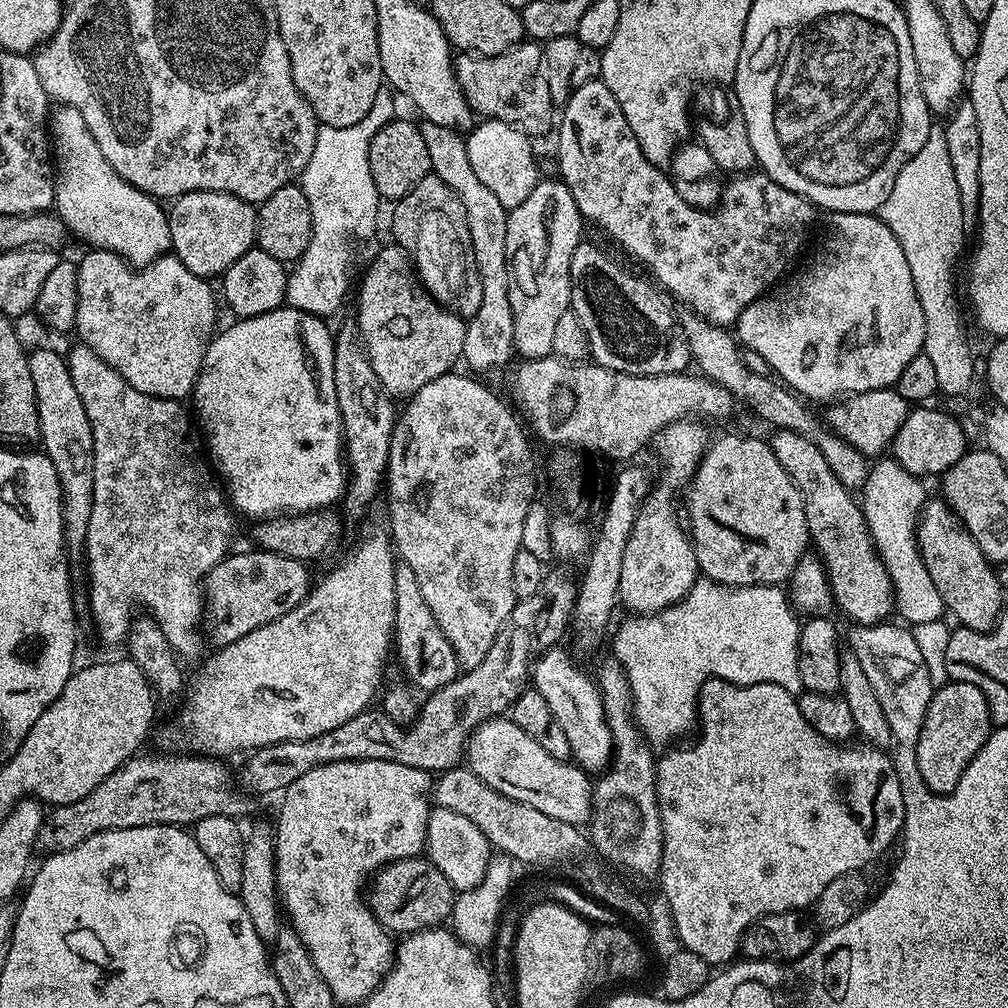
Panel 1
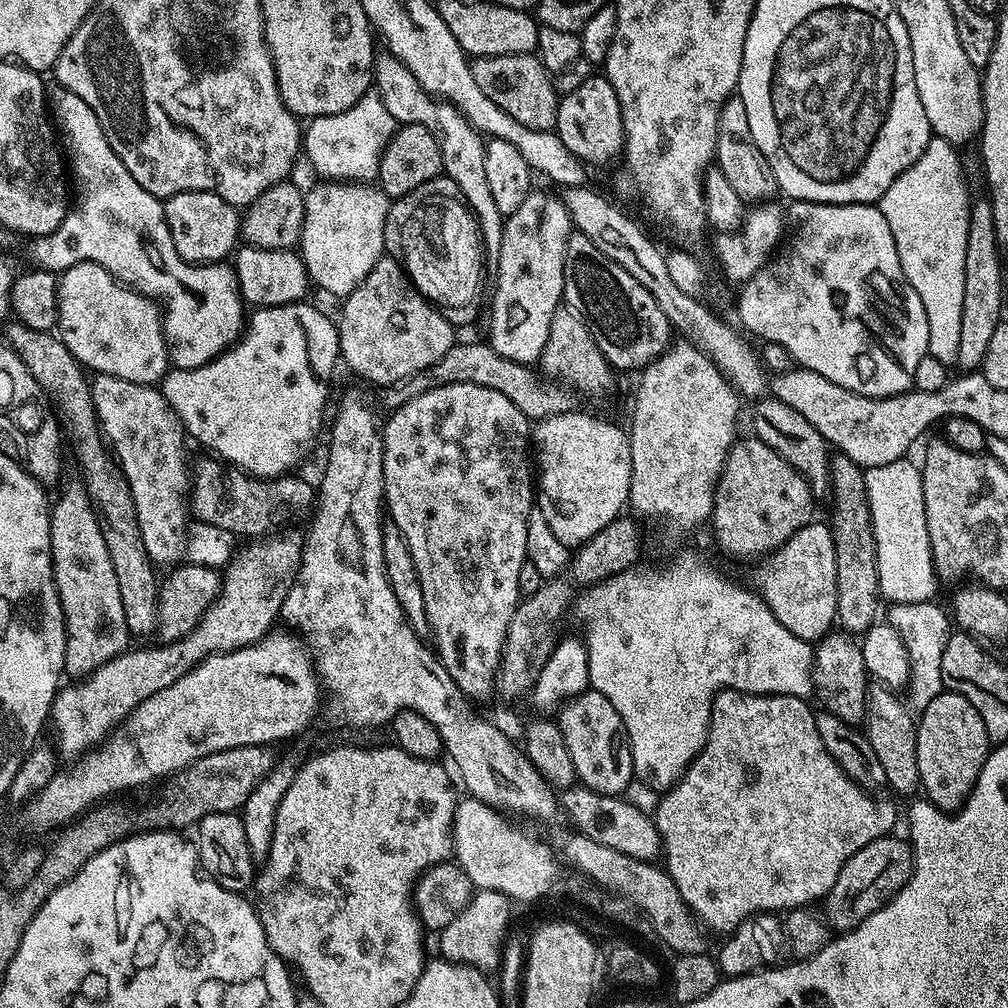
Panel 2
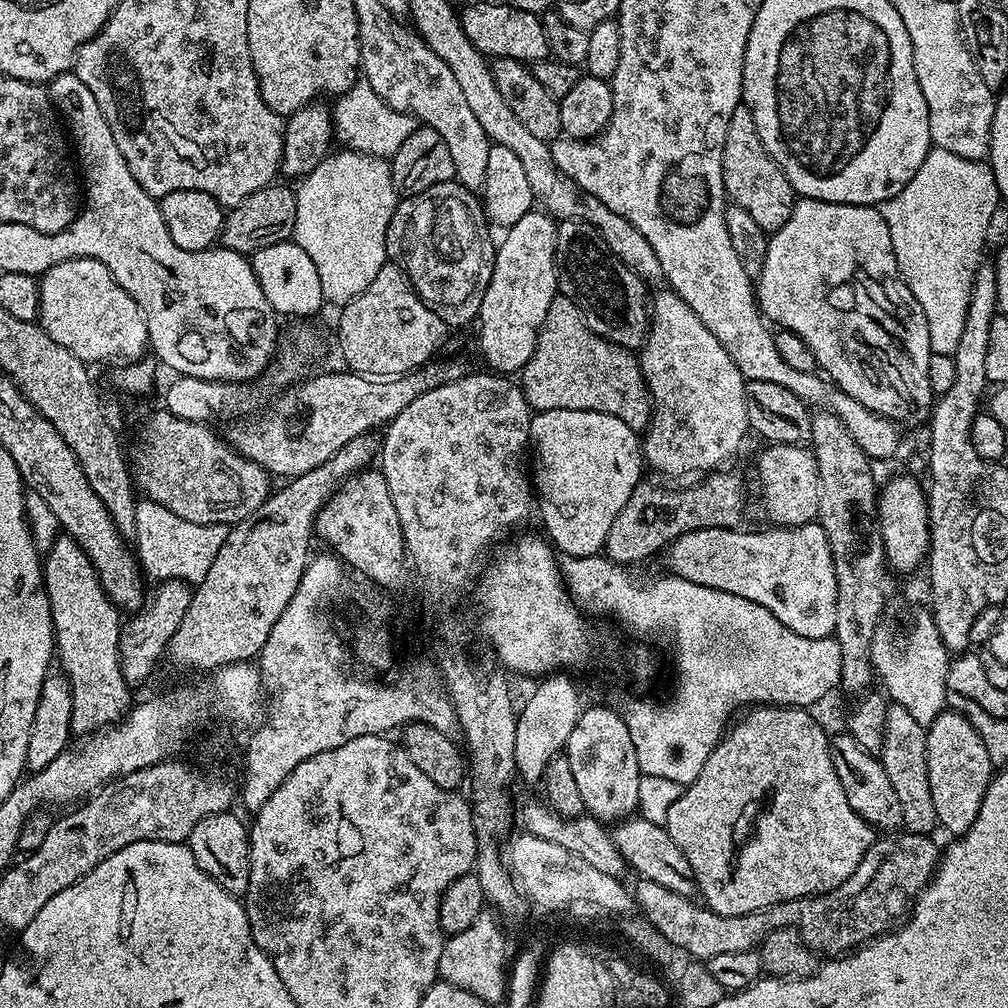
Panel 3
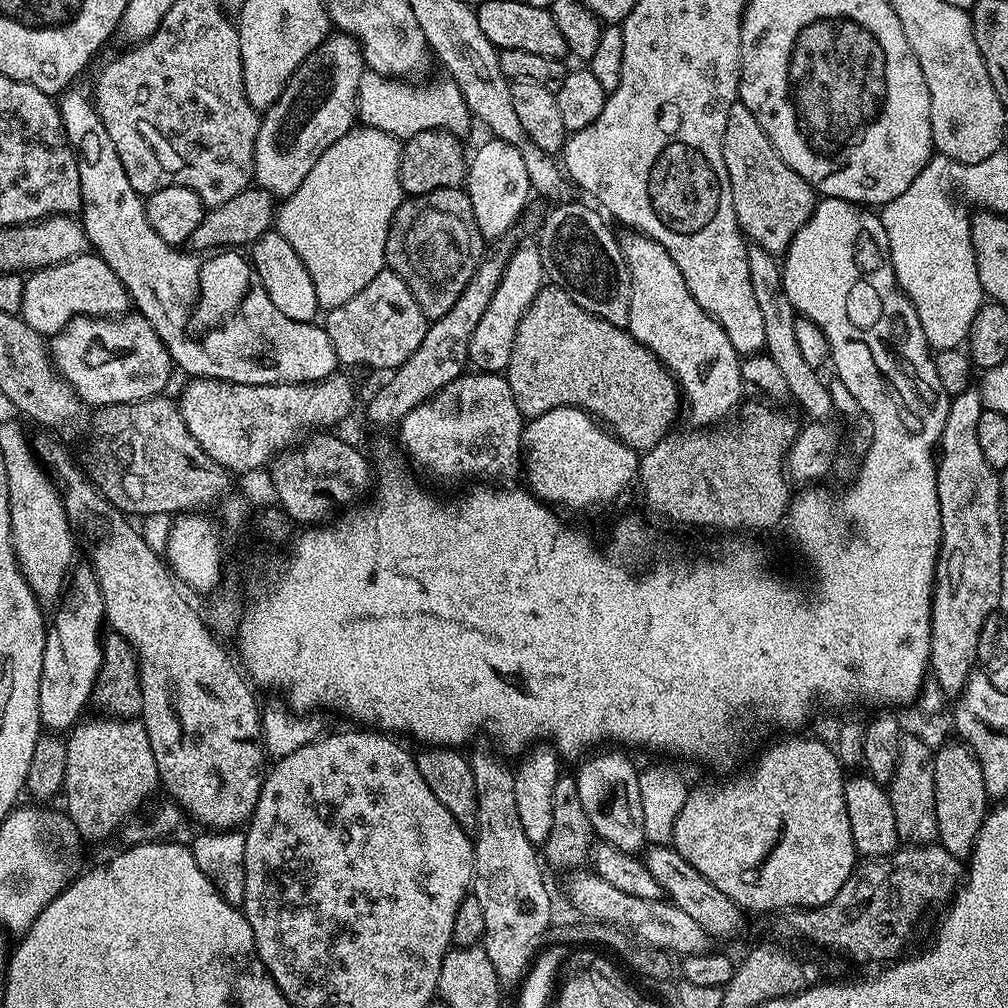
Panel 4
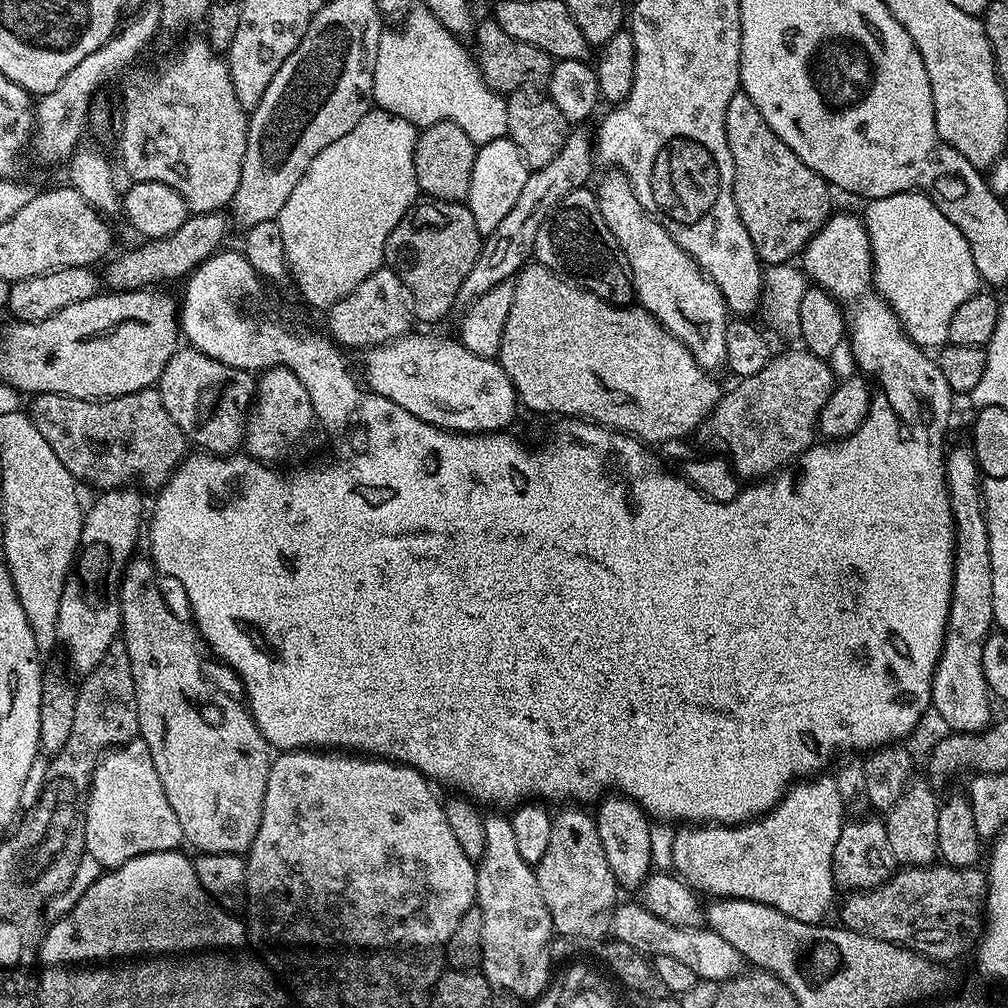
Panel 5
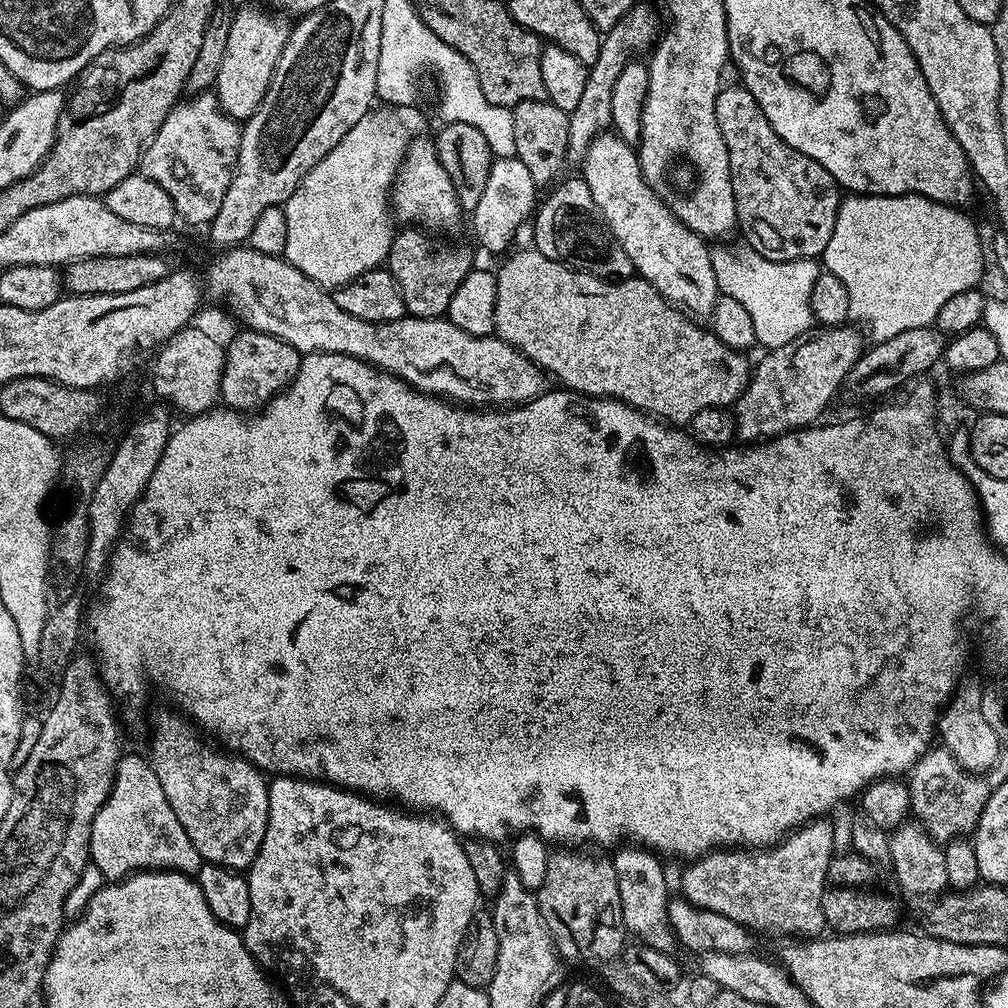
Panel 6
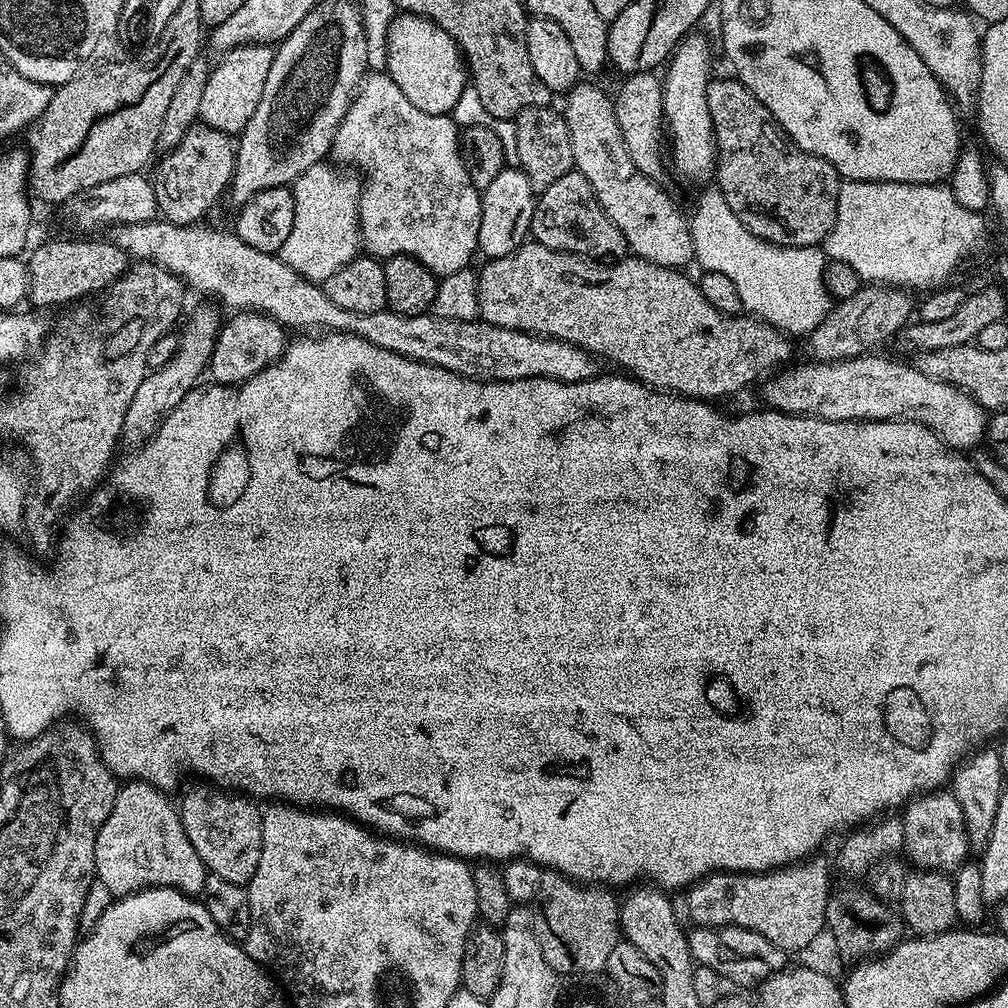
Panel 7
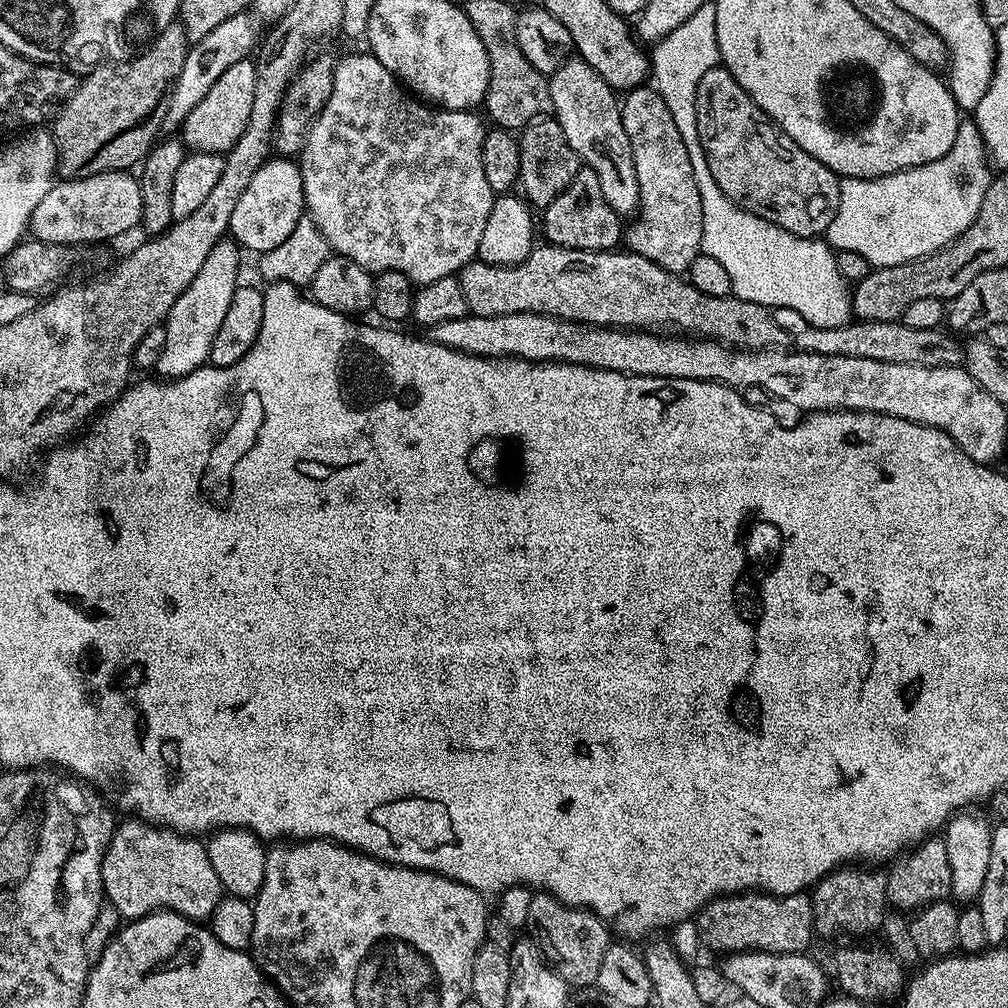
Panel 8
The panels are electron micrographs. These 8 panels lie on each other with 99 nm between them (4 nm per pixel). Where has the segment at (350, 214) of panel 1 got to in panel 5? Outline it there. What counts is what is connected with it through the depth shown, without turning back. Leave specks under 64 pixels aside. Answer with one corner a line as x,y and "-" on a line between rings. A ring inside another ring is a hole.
416,2
413,8
410,8
403,13
404,25
397,32
385,31
380,40
373,74
372,98
375,107
398,118
406,118
406,122
415,124
420,130
429,128
431,124
449,120
462,126
462,130
466,130
470,140
477,146
505,139
509,128
507,99
489,88
479,72
479,67
470,59
469,51
467,54
457,43
457,37
444,28
430,9
421,2

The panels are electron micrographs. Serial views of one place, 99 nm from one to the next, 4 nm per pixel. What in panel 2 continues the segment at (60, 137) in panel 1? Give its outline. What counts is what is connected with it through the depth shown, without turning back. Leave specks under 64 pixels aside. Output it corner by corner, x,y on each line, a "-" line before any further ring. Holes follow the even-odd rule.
59,86
53,89
50,92
50,112
55,123
64,127
64,136
68,139
66,156
70,161
75,191
76,188
80,191
80,197
77,200
75,197
74,207
66,214
58,230
54,230
49,236
35,237
31,241
31,263
57,274
87,260
102,266
121,284
135,288
141,296
155,298
162,305
164,340
168,344
168,359
175,367
197,368
208,364
240,340
246,328
246,305
240,295
235,267
228,262
191,264
182,259
174,246
174,238
170,238
170,226
164,217
161,201
138,186
138,182
134,182
134,174
130,174
130,170
122,166
122,158
114,154
102,130
102,122
98,122
94,110
90,110
90,106
86,106
86,102
78,98
78,94

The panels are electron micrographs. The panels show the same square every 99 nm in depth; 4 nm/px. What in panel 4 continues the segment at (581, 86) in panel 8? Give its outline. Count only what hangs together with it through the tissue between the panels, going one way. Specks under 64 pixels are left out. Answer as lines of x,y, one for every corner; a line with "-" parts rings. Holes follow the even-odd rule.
628,234
628,237
623,237
622,247
624,249
624,260
630,270
630,318
627,327
629,334
638,342
645,344
664,363
665,368
675,376
676,383
682,389
683,399
686,401
686,412
692,415
692,420
696,423
693,425
716,426
727,421
737,411
742,400
742,385
740,383
740,361
742,358
739,353
736,353
734,346
730,346
730,338
726,338
726,330
722,330
719,322
709,312
702,310
702,306
698,306
694,294
690,294
690,290
686,286
686,278
682,278
682,270
678,270
678,266
674,266
674,258
670,258
670,254
666,254
666,250
661,244
654,242
648,236

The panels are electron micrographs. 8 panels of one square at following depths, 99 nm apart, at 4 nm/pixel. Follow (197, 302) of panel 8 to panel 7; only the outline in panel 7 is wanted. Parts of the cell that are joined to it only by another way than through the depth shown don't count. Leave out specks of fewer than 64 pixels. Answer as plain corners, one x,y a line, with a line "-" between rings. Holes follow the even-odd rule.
196,308
189,314
188,321
186,316
184,329
178,332
178,343
170,362
161,368
151,369
144,377
142,386
138,386
134,402
130,402
130,410
126,410
122,437
125,445
144,445
159,430
161,422
176,409
178,402
182,402
182,398
186,398
186,394
197,387
196,379
208,372
208,363
212,361
216,335
219,334
222,323
221,309
216,308

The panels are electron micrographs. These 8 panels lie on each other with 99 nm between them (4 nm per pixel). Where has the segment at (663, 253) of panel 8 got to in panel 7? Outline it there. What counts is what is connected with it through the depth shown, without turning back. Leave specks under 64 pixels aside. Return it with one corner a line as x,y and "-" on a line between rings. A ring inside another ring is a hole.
655,71
634,72
623,77
624,85
620,93
614,96
616,105
616,121
618,130
622,130
622,138
626,142
626,150
630,158
634,158
634,166
642,170
642,174
653,178
666,168
666,125
664,122
664,85

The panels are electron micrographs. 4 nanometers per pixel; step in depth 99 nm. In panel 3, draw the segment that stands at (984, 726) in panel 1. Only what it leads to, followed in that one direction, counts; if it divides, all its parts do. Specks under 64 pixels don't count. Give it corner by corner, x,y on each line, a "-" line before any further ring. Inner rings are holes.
955,710
940,712
926,731
930,794
934,797
936,823
949,832
949,837
959,838
970,830
970,826
974,826
978,810
982,810
986,790
994,775
994,765
982,743
982,734
970,726
962,713

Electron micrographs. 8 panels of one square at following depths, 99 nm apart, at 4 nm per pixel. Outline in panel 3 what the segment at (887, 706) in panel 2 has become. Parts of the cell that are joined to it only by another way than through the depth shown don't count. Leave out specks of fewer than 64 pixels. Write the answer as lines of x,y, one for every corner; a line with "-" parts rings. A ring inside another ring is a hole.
896,703
888,704
886,714
886,734
879,750
880,761
890,774
890,783
898,793
902,805
902,822
909,832
931,833
937,827
934,797
930,794
930,774
928,773
928,747
926,728
920,725
905,709

